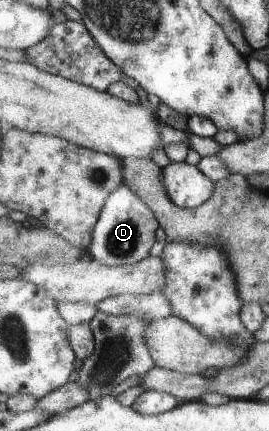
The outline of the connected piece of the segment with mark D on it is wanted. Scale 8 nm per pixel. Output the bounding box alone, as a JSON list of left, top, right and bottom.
[88,182,160,266]

